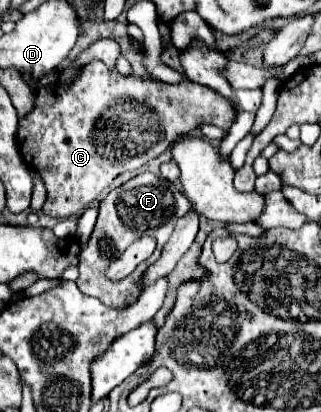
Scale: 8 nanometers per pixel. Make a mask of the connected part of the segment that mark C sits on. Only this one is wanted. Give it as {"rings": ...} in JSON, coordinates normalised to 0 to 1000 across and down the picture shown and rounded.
{"rings":[[[287,148],[249,167],[243,187],[218,206],[168,206],[112,221],[100,274],[62,289],[56,352],[87,405],[112,410],[143,444],[150,478],[131,512],[168,532],[193,532],[280,502],[374,420],[436,410],[467,386],[530,362],[548,333],[604,318],[629,294],[710,318],[741,274],[748,265],[723,245],[685,235],[685,226],[660,226],[660,216],[636,206],[611,206],[598,197],[517,206],[461,187],[386,187],[368,172],[343,172],[318,148]]]}

